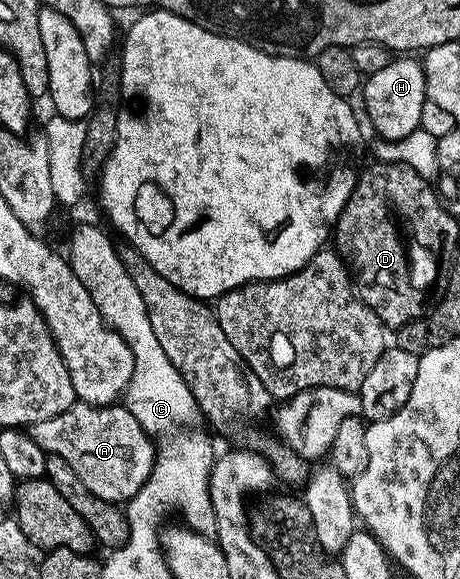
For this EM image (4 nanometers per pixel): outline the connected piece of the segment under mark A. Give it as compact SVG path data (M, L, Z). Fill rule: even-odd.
M77 400L66 412L50 420L38 420L30 427L30 433L47 455L62 456L78 472L78 480L107 502L127 503L146 484L156 463L153 439L123 404L91 406Z

